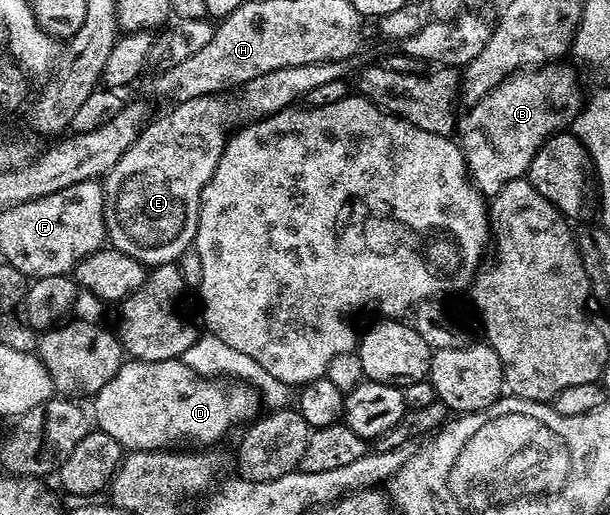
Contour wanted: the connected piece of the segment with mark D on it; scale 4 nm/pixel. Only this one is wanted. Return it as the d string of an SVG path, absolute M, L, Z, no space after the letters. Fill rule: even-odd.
M183 360L125 361L117 374L95 394L95 402L95 425L129 451L162 450L183 443L180 442L183 438L188 441L185 443L208 448L227 430L251 423L262 410L260 392L248 382L204 378L186 368Z

